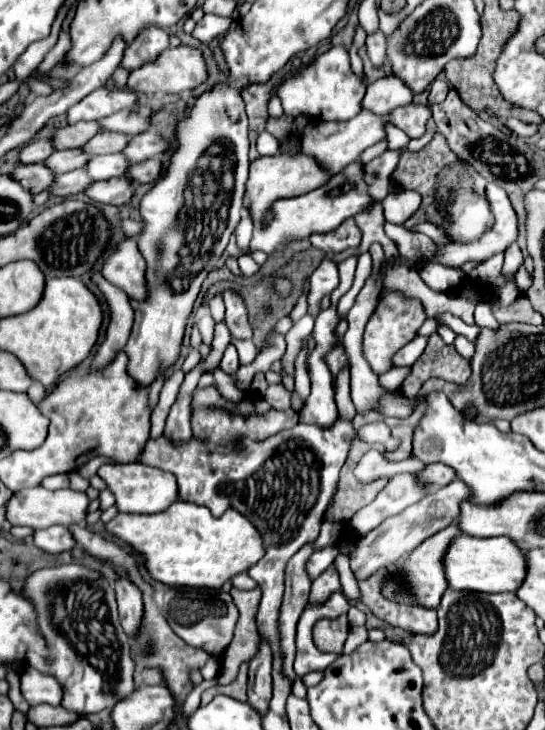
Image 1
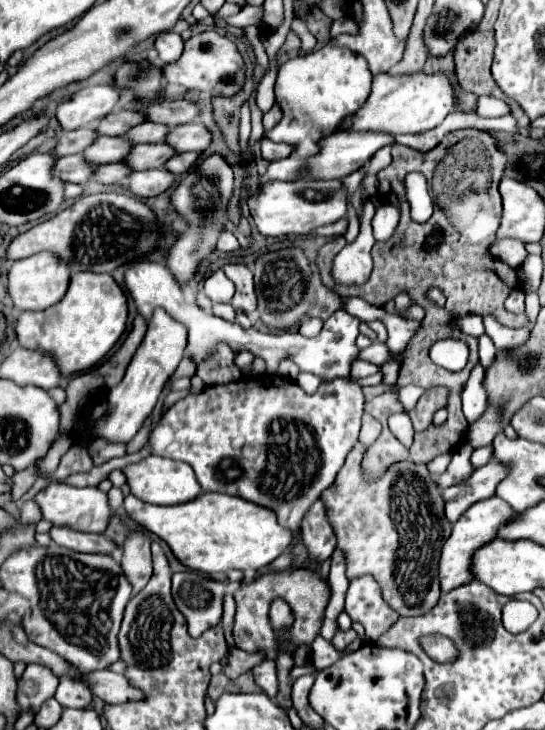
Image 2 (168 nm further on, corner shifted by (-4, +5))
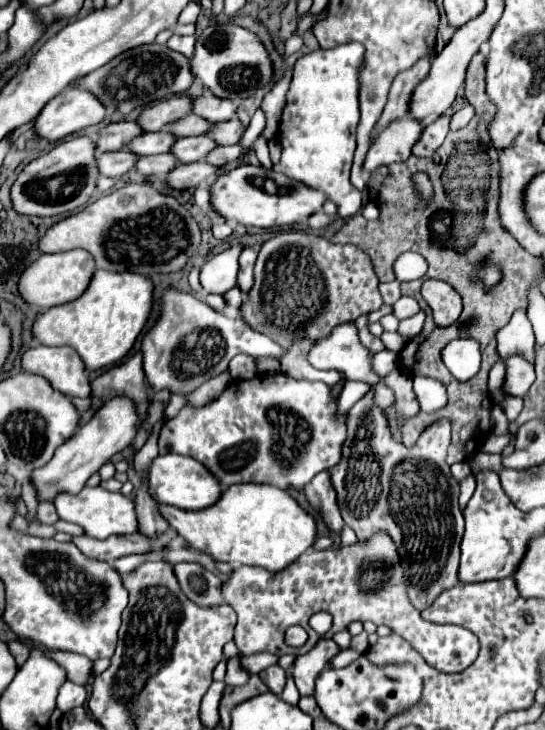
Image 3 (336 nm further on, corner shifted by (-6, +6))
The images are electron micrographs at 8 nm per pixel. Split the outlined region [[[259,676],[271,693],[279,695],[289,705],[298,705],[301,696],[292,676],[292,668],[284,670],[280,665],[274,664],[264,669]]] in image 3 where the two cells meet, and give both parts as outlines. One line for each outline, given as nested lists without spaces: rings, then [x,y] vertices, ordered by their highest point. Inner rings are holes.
[[[272,665],[264,669],[260,674],[260,679],[268,687],[268,690],[275,695],[281,695],[284,686],[286,686],[286,672],[280,665]]]
[[[292,668],[286,669],[286,686],[282,690],[282,694],[279,695],[284,702],[288,702],[289,705],[297,706],[301,699],[300,692],[296,688],[294,678],[292,676]]]

